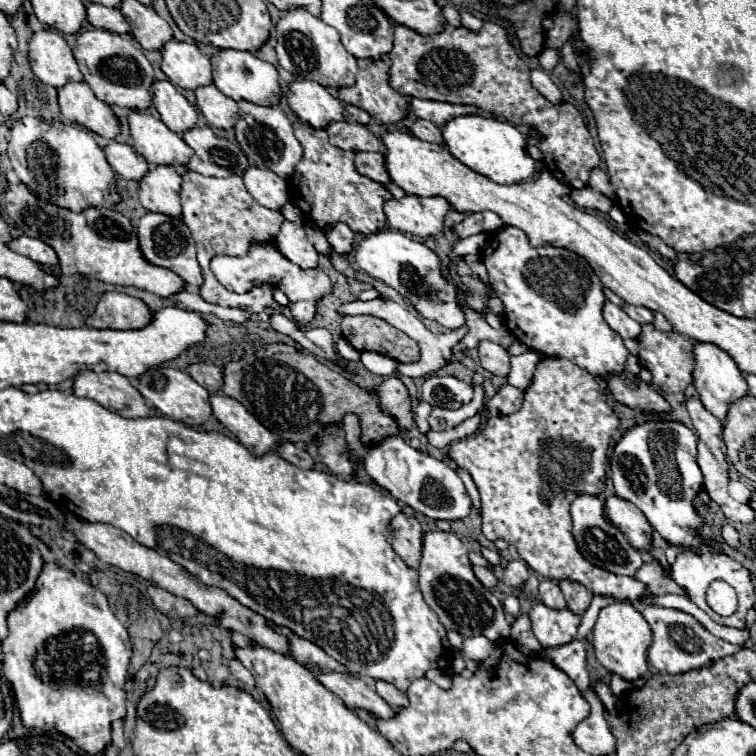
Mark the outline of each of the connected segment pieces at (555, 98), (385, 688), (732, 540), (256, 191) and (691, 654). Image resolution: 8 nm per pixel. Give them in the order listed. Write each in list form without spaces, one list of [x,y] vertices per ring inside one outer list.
[[[542,68],[532,70],[532,86],[538,92],[542,92],[542,96],[546,96],[550,102],[562,102],[560,90],[556,88],[556,84],[550,80],[550,76]]]
[[[376,680],[376,692],[392,706],[392,708],[400,708],[408,704],[408,698],[404,692],[400,692],[398,688],[394,688],[390,682],[386,680]]]
[[[724,526],[724,528],[722,528],[722,536],[724,536],[724,540],[726,540],[726,544],[728,544],[730,548],[734,548],[734,550],[740,548],[738,532],[736,532],[732,526]]]
[[[250,166],[242,178],[244,178],[246,190],[252,194],[252,198],[266,208],[280,210],[282,204],[286,204],[290,200],[286,180],[280,178],[278,174],[274,174],[272,170]]]
[[[644,606],[642,616],[652,628],[652,644],[648,648],[648,660],[654,668],[666,674],[684,674],[688,670],[700,668],[712,660],[718,660],[722,656],[734,654],[740,650],[740,646],[734,646],[726,640],[720,640],[712,636],[698,620],[682,610],[676,608],[662,608],[662,606]]]

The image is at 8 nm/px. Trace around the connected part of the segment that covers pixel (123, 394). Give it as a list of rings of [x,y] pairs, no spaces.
[[[80,370],[74,376],[72,392],[80,398],[90,398],[124,418],[142,418],[150,414],[142,394],[118,372],[98,374],[94,370]]]

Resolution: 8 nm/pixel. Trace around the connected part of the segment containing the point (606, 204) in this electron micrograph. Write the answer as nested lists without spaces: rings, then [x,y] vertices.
[[[586,186],[580,190],[570,190],[570,198],[580,206],[580,208],[592,208],[592,210],[600,210],[600,212],[610,212],[612,206],[616,206],[616,202],[608,196],[604,196],[602,192]]]

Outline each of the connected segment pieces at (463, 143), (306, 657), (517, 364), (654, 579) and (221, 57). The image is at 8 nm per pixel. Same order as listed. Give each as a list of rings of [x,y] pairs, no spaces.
[[[464,114],[448,120],[442,126],[444,144],[454,158],[472,168],[474,172],[498,182],[498,184],[516,184],[530,178],[538,170],[538,162],[534,162],[526,150],[526,140],[506,120],[488,114]]]
[[[272,624],[278,632],[282,632],[284,636],[290,638],[290,654],[296,662],[314,662],[316,666],[320,666],[322,670],[338,670],[338,672],[346,672],[346,668],[342,668],[342,664],[338,664],[334,658],[330,658],[322,648],[318,648],[316,644],[302,640],[300,636],[294,636],[294,632],[290,632],[288,628],[278,628],[276,624]]]
[[[526,352],[522,356],[512,356],[510,360],[512,360],[512,370],[508,374],[508,384],[518,390],[526,390],[532,384],[534,368],[540,356],[536,352]]]
[[[652,558],[648,564],[642,564],[634,578],[640,580],[650,594],[682,594],[682,588],[668,578],[666,568],[656,558]]]
[[[230,48],[218,50],[212,56],[212,72],[214,72],[214,86],[232,100],[248,100],[260,106],[274,106],[282,96],[278,84],[278,70],[270,62],[260,60],[252,52],[230,50]]]

